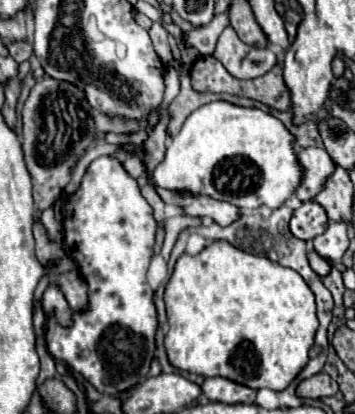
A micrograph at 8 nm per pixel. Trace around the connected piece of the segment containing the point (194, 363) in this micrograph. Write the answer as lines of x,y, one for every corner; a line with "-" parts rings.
216,240
216,242
210,242
202,252
190,256
190,254
182,254
178,260
176,260
176,266
174,266
174,272
166,284
166,292
164,292
164,302
166,302
166,312
168,312
168,334
164,338
164,346
166,346
166,354
168,354
168,360
174,368
178,370
186,370
186,372
194,372
194,374
200,374
200,376
224,376
228,380
234,380
238,384
246,384
250,388
272,388
272,390
284,390
294,378
296,374
306,366
308,362
308,352
314,344
314,336
316,336
316,330
318,330
318,318
316,318
316,302
314,302
314,294
312,290
308,288
308,284
304,282
304,278
294,272
292,268
286,268
286,266
280,266
278,262
272,262
268,260
266,256
254,256
254,254
248,254
244,250
238,250
234,248
230,242
224,242
224,240

